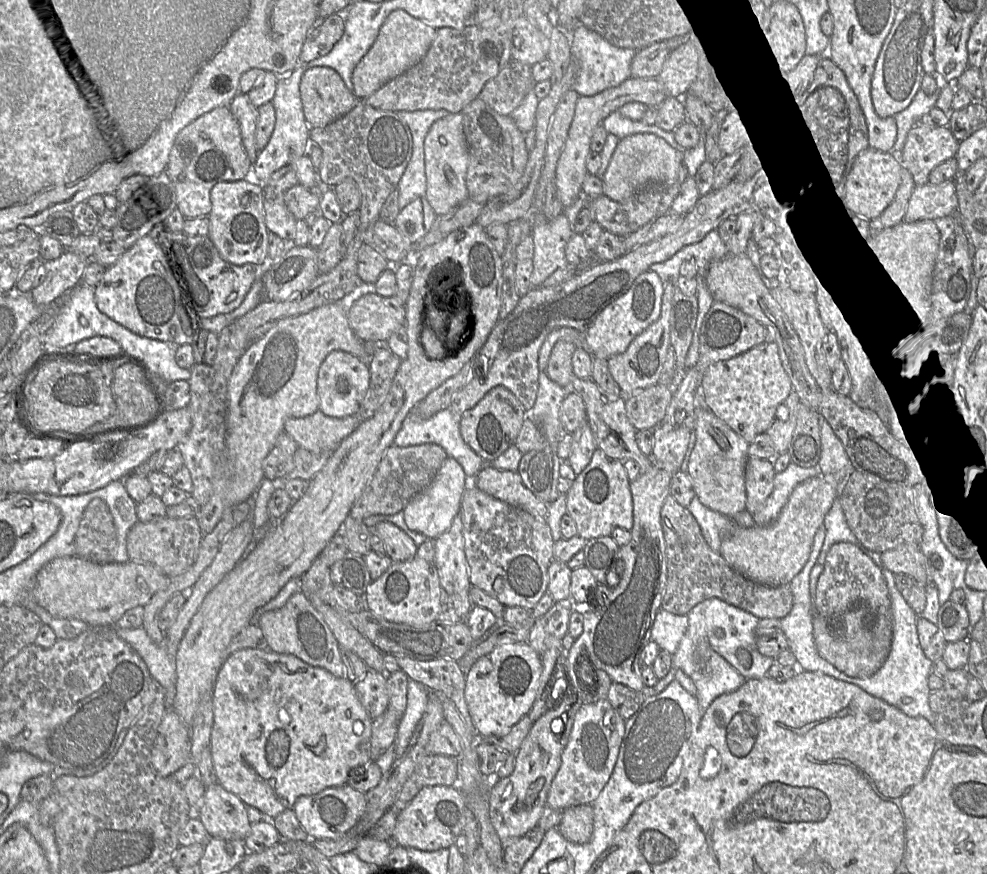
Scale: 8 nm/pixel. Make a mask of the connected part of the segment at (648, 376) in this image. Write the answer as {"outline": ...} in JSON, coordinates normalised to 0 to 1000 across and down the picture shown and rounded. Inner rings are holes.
{"outline":[[[673,325],[673,335],[668,364],[658,372],[650,381],[644,384],[637,397],[630,405],[616,411],[616,420],[619,429],[630,446],[631,453],[640,453],[643,450],[656,445],[668,437],[679,391],[679,358],[681,352],[684,325]]]}

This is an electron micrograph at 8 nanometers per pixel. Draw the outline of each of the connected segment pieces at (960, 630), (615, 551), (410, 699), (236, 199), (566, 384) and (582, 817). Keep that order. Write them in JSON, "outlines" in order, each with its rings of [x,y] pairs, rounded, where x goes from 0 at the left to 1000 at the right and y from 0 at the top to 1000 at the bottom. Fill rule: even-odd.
{"outlines":[[[[964,686],[954,691],[950,699],[948,715],[959,736],[981,731],[983,717],[978,692]]],[[[619,613],[595,618],[591,628],[593,649],[597,651],[606,669],[619,675],[624,673],[629,661],[623,651],[624,642],[628,638],[626,622]]],[[[417,777],[413,778],[412,805],[403,827],[400,849],[381,868],[387,886],[391,884],[401,866],[411,858],[419,833],[431,815],[435,793],[436,791],[428,781]]],[[[255,203],[221,208],[213,219],[213,229],[211,270],[224,295],[238,303],[255,301],[259,305],[268,305],[273,299],[273,264],[267,253],[266,211]]],[[[566,389],[556,408],[553,427],[562,438],[571,444],[578,444],[582,426],[580,408],[584,396],[571,389]]],[[[592,920],[569,927],[569,936],[564,950],[580,965],[595,965],[601,953],[600,921]]]]}

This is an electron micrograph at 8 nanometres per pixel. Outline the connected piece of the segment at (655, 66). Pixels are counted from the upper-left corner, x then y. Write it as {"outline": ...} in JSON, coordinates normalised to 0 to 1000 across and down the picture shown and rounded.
{"outline":[[[674,47],[664,48],[645,57],[639,71],[639,88],[667,89],[679,61]]]}

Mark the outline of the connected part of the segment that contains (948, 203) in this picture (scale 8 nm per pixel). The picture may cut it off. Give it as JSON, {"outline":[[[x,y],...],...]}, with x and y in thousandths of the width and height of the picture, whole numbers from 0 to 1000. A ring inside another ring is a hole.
{"outline":[[[967,205],[952,211],[941,208],[928,212],[921,227],[915,253],[924,255],[931,252],[970,245],[971,225]]]}

